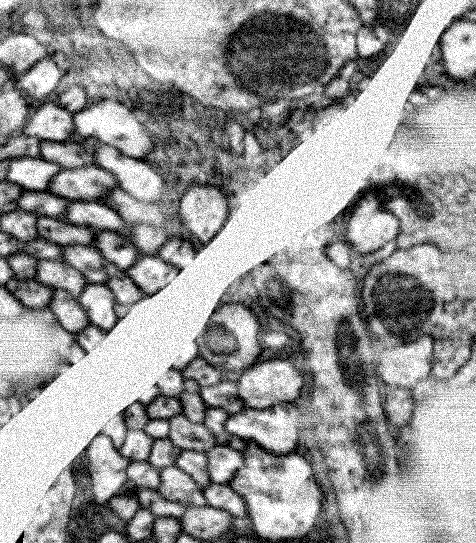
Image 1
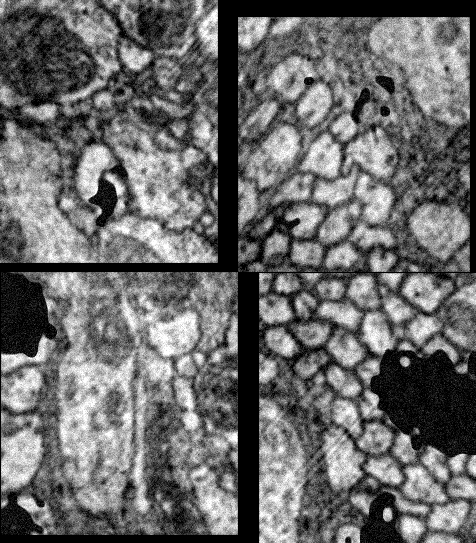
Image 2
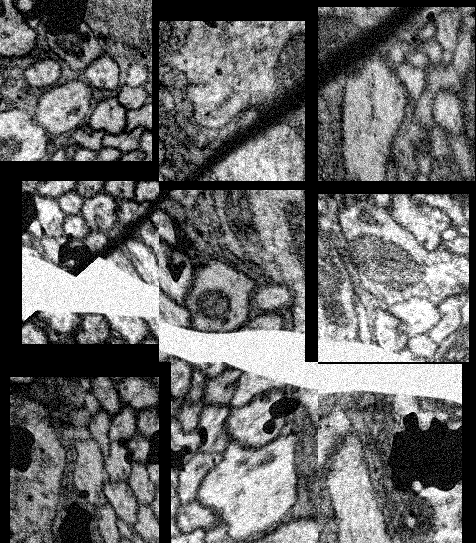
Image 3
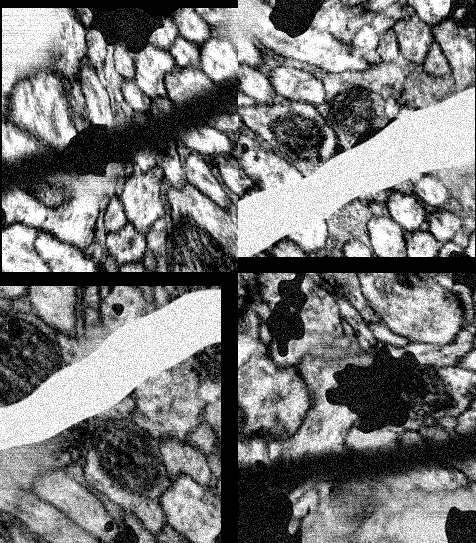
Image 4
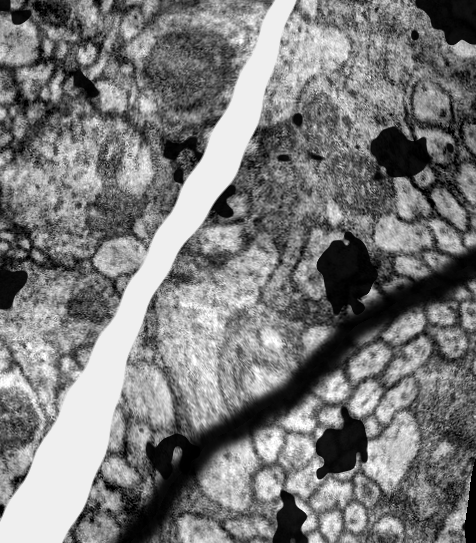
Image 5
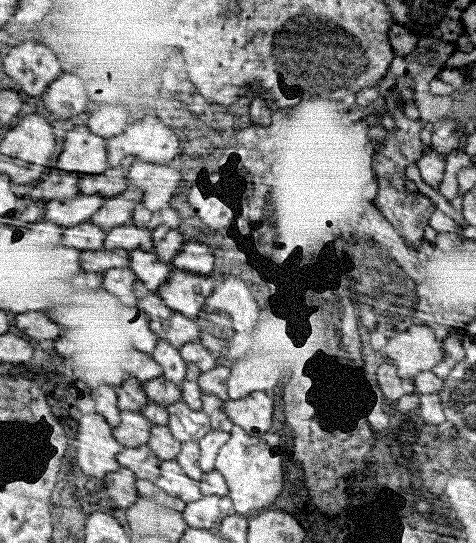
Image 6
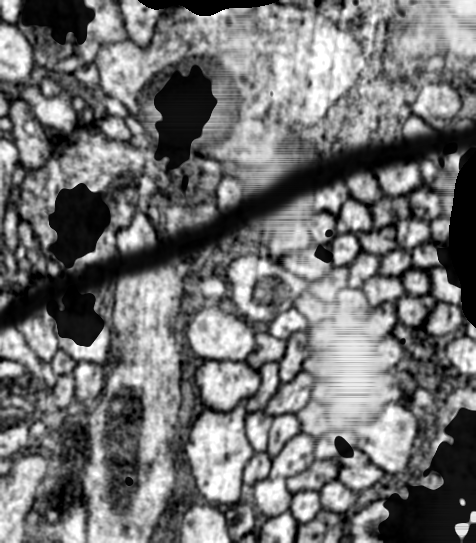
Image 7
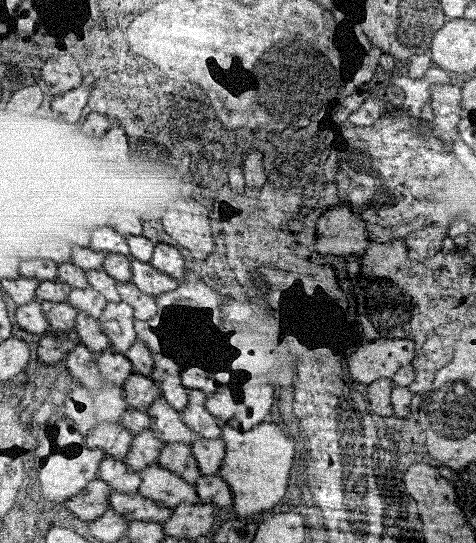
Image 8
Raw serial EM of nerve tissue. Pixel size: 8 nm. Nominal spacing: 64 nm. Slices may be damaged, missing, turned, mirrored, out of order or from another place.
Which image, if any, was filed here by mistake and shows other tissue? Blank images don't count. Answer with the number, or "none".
4

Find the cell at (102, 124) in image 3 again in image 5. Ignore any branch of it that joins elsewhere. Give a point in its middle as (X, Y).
(446, 205)

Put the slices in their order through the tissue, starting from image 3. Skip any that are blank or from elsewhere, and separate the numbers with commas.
3, 6, 2, 1, 7, 8, 5

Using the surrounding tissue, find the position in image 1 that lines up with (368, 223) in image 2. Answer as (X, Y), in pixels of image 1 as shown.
(140, 196)

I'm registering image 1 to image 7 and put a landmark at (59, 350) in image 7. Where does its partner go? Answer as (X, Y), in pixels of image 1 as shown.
(423, 380)

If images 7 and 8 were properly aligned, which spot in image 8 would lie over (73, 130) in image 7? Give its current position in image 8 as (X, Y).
(406, 116)

